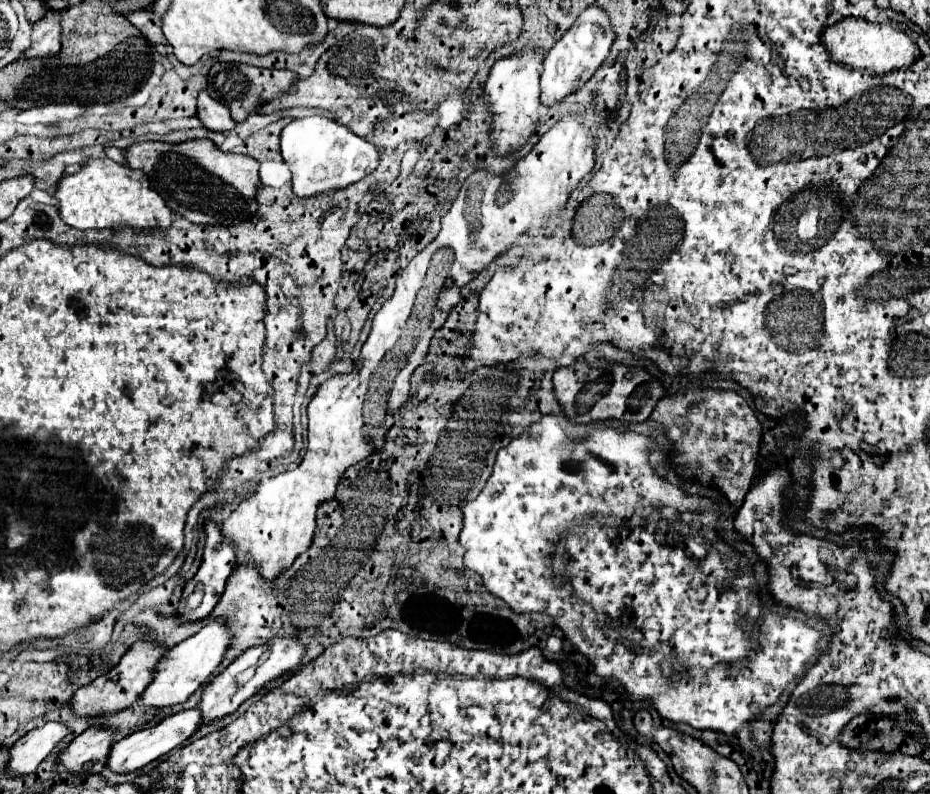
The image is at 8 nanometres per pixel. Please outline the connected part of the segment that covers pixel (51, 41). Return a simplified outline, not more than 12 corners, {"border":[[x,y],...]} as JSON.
{"border":[[48,11],[32,25],[32,45],[22,57],[60,51],[60,13]]}

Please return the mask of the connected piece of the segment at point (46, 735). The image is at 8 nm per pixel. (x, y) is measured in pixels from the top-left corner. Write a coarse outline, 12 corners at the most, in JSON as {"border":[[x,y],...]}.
{"border":[[42,723],[10,749],[6,773],[34,773],[66,735],[64,723]]}

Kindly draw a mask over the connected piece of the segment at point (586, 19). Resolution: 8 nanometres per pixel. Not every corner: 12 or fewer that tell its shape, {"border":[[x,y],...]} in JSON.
{"border":[[600,7],[580,13],[544,59],[540,101],[556,105],[614,43]]}

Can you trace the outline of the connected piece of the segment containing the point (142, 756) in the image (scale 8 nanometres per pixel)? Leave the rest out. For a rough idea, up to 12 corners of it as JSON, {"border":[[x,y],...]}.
{"border":[[180,711],[116,741],[106,767],[132,773],[198,731],[200,711]]}

